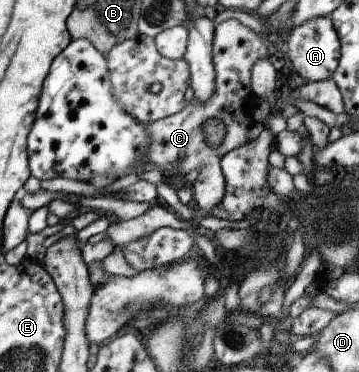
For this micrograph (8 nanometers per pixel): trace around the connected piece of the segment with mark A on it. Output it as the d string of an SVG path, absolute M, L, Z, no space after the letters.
M320 17L300 25L290 33L287 42L288 57L304 80L322 82L334 76L341 57L341 44L330 17Z

